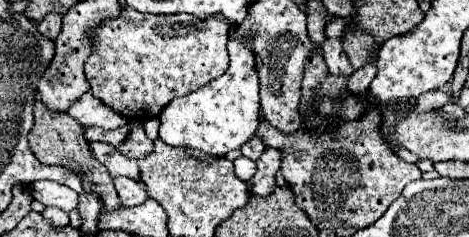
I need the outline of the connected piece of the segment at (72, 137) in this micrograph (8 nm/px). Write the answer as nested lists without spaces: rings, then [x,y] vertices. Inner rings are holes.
[[[36,96],[36,104],[34,104],[32,138],[28,138],[28,142],[30,142],[30,148],[32,148],[34,156],[40,162],[44,162],[44,164],[60,164],[60,166],[72,168],[76,172],[82,172],[86,176],[84,182],[82,182],[84,192],[92,192],[92,194],[100,196],[102,212],[104,212],[104,208],[124,208],[120,198],[118,198],[118,194],[116,194],[116,188],[114,188],[110,172],[92,156],[88,144],[86,144],[86,140],[82,136],[82,126],[76,120],[72,120],[68,114],[46,110],[38,96]]]

